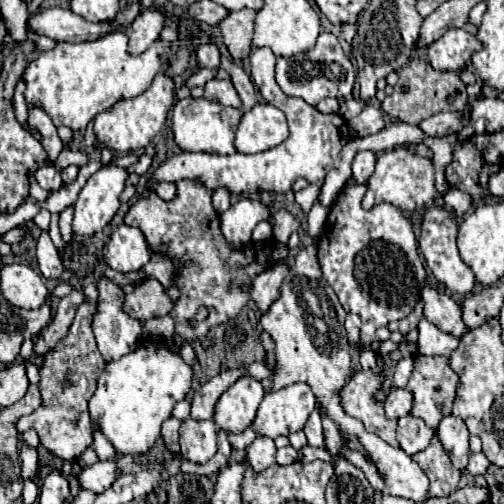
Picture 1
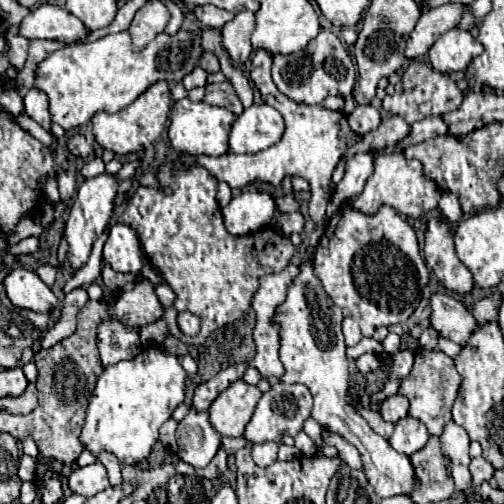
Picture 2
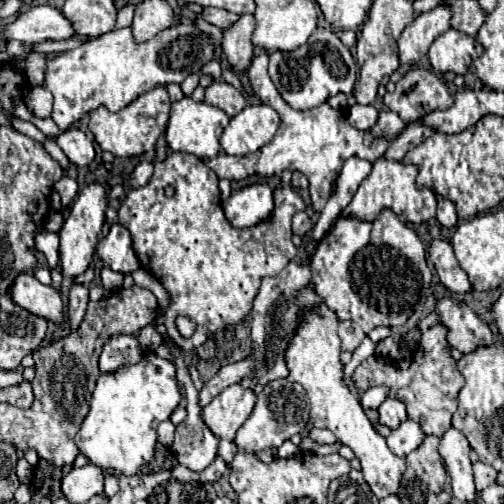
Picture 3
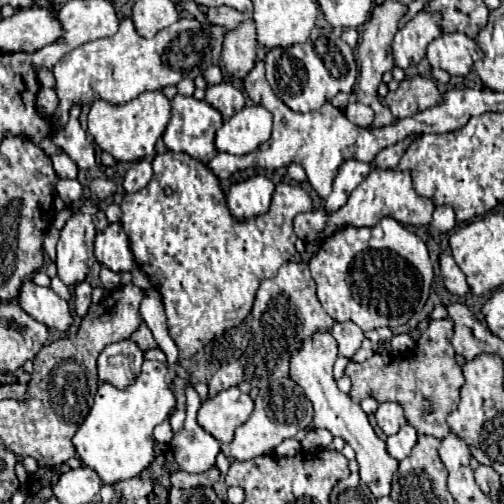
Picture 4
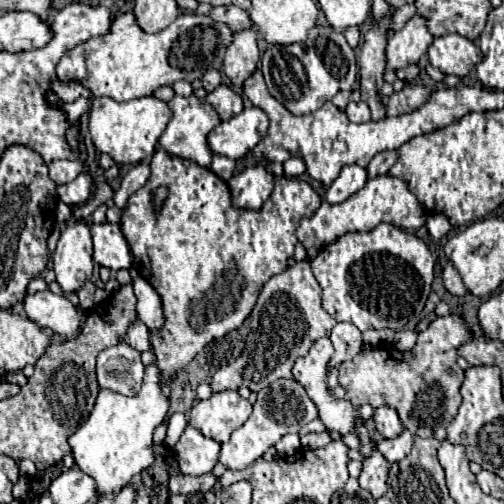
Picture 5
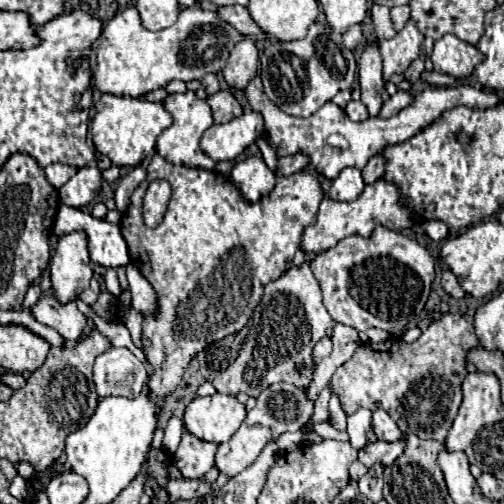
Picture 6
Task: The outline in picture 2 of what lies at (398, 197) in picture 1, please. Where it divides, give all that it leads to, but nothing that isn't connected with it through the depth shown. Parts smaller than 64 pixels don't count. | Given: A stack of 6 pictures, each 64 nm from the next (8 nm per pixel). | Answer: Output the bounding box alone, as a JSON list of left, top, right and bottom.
[354,152,442,218]

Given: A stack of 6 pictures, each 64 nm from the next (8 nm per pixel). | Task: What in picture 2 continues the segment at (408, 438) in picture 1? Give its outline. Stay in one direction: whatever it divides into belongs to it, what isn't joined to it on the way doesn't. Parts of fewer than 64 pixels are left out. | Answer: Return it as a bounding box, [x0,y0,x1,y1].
[390,416,428,456]

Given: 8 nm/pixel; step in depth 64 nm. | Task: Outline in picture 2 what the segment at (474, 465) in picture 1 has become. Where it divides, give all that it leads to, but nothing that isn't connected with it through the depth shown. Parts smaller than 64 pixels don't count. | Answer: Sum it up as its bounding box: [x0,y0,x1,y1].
[470,456,494,486]

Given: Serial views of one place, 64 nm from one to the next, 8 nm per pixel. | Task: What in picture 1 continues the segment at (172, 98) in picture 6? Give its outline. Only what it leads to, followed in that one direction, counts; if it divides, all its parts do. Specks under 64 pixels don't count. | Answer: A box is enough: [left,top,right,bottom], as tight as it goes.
[172,98,242,154]

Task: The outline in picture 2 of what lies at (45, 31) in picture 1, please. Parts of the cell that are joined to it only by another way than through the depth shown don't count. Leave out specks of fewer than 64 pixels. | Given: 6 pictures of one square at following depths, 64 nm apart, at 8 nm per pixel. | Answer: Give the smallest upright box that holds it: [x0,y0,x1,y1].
[18,4,88,44]

